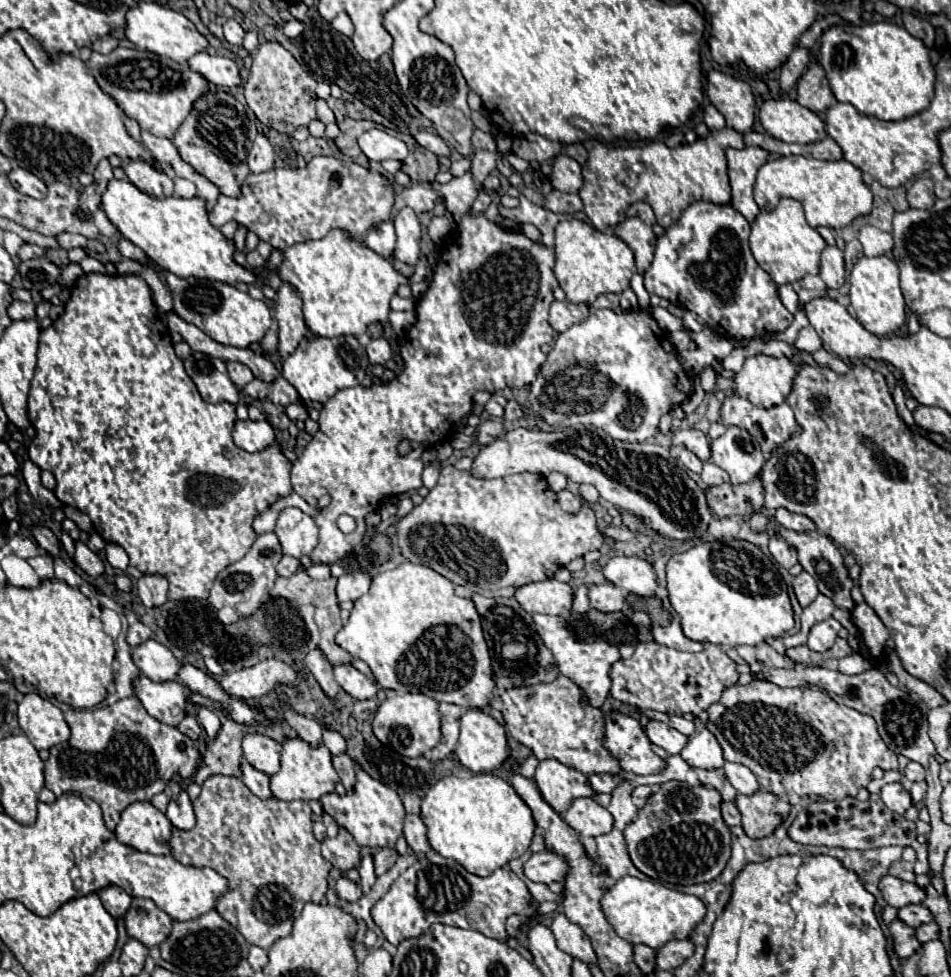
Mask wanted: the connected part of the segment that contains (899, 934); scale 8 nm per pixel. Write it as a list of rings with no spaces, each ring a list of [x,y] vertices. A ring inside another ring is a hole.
[[[896,919],[890,923],[890,933],[894,937],[894,949],[896,949],[896,955],[906,959],[910,957],[912,953],[916,953],[916,949],[920,949],[920,941],[916,941],[916,929],[904,925],[904,921]]]

